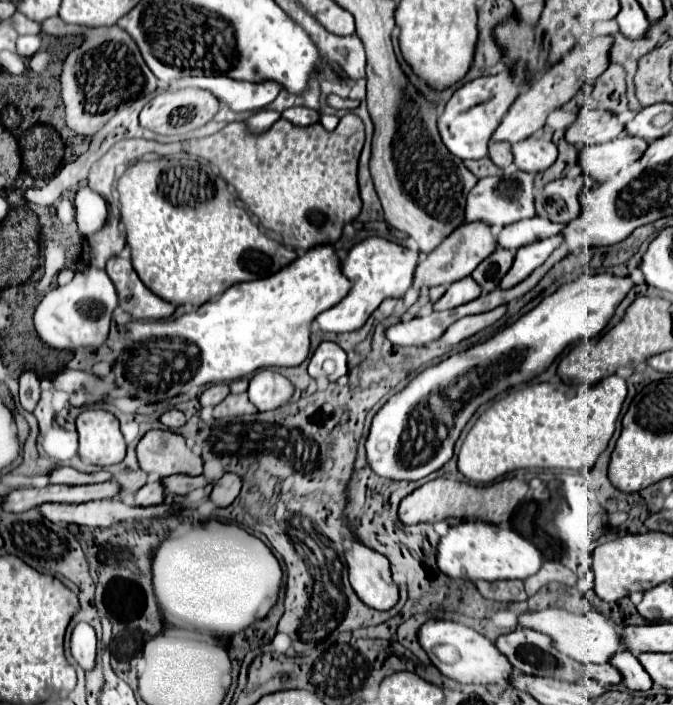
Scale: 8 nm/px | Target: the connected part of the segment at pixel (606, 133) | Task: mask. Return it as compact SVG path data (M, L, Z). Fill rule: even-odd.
M589 107L581 109L579 119L567 129L565 139L573 145L599 145L607 143L625 129L625 125L619 121L619 117L613 111L595 111Z

